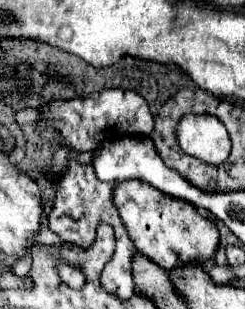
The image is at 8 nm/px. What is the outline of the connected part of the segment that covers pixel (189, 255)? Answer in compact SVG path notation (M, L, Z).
M142 181L118 183L114 189L114 203L136 249L158 267L168 271L172 267L186 267L214 259L220 245L218 227L208 217L202 217L192 203L174 199Z

